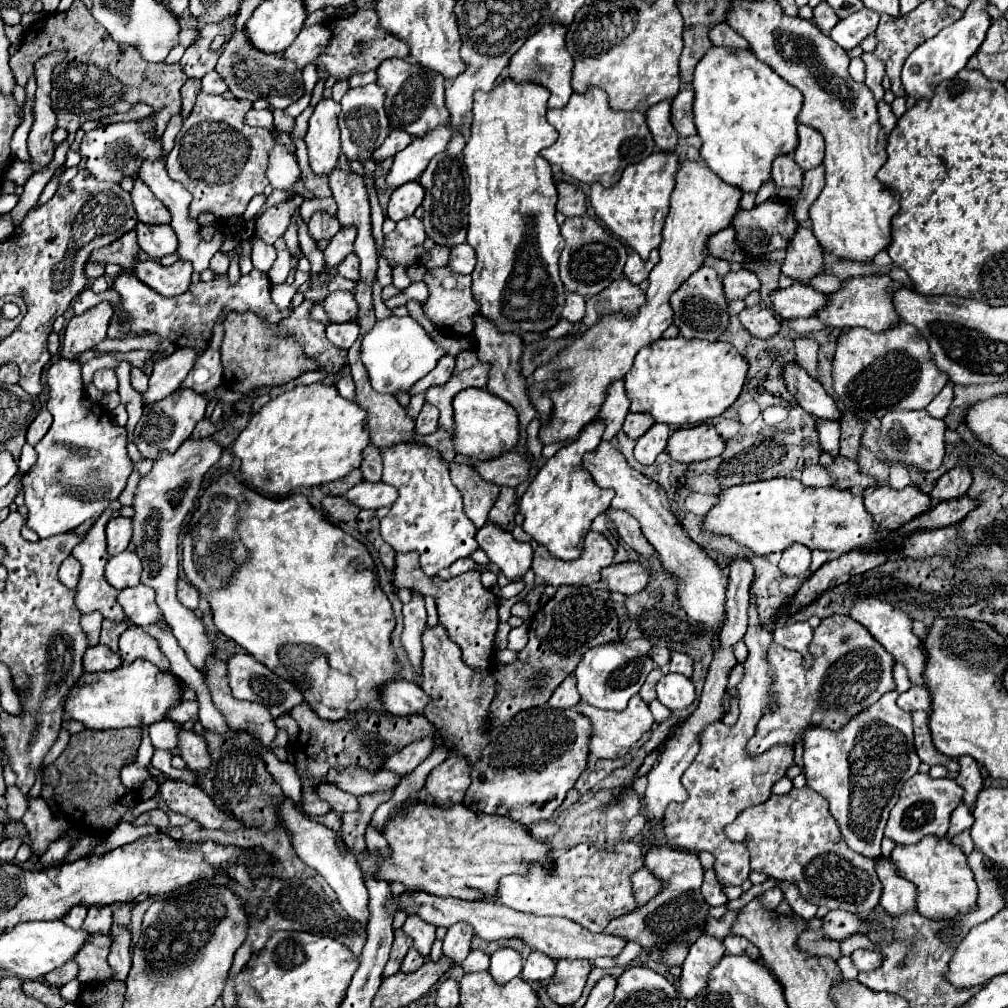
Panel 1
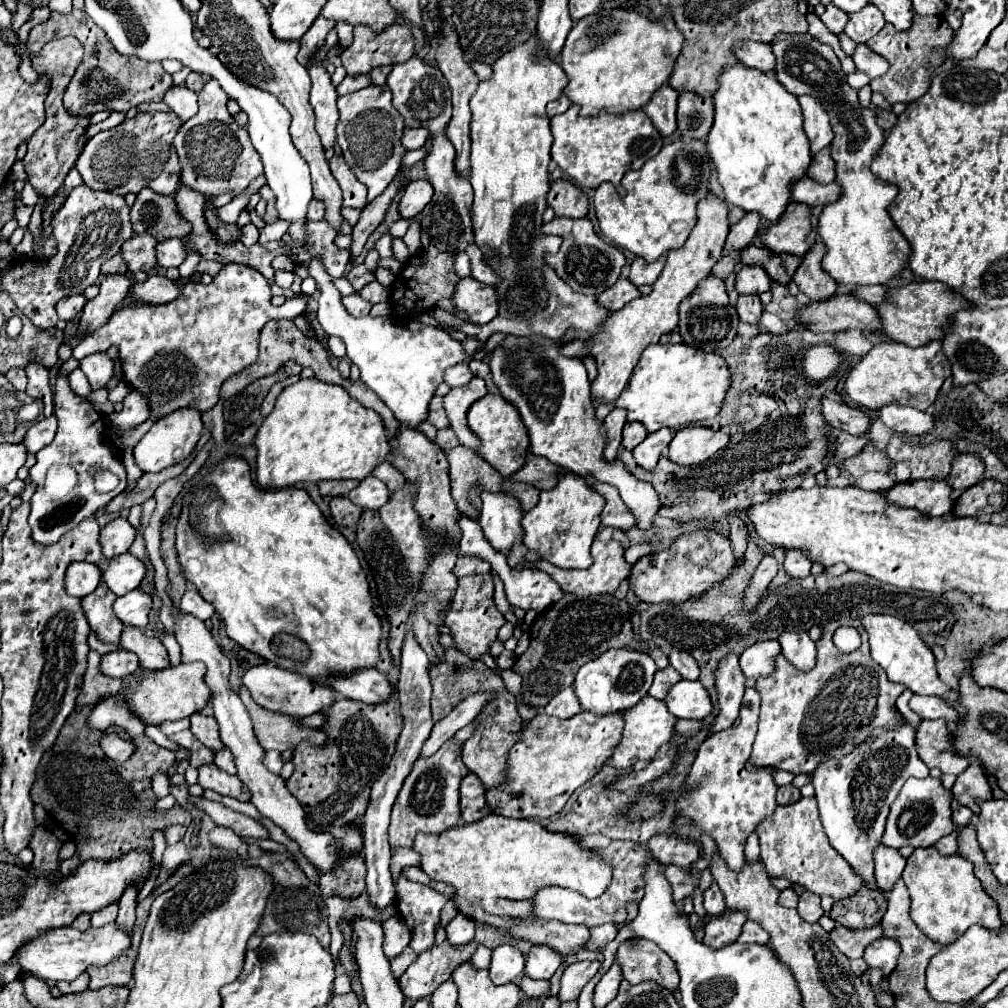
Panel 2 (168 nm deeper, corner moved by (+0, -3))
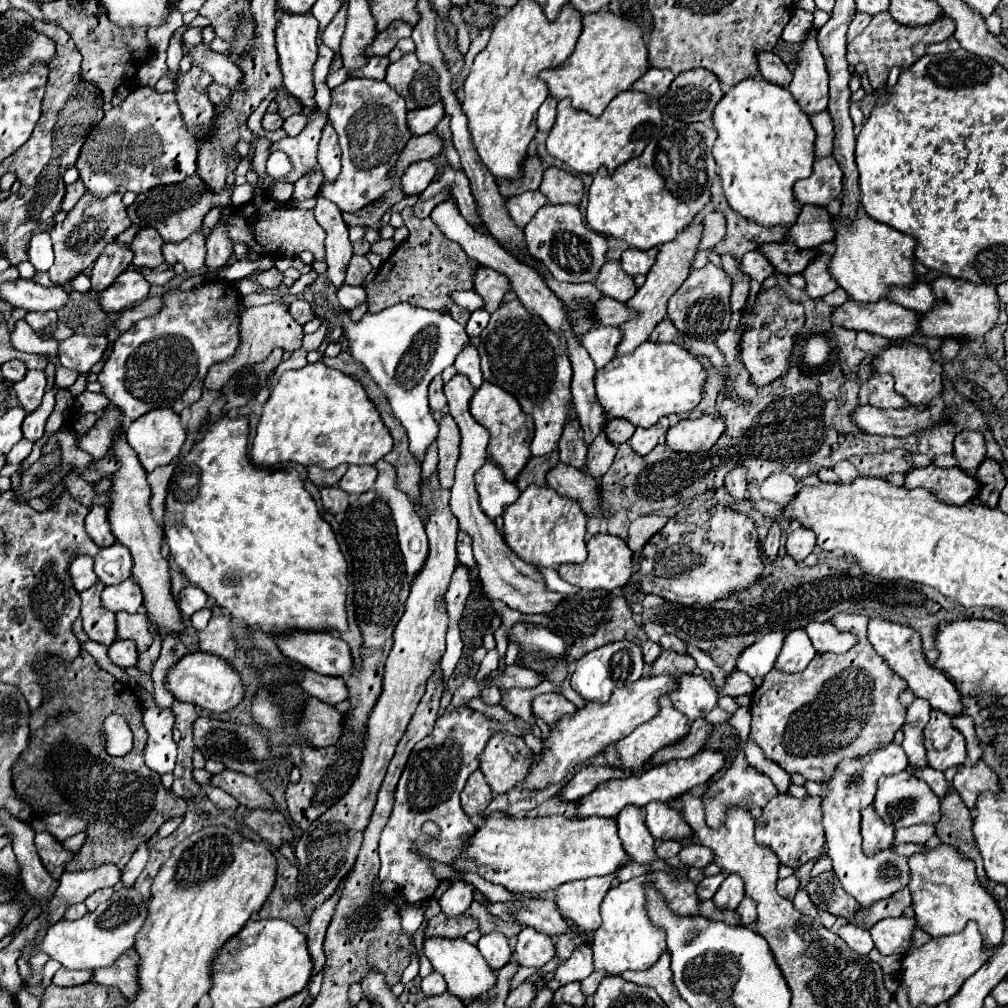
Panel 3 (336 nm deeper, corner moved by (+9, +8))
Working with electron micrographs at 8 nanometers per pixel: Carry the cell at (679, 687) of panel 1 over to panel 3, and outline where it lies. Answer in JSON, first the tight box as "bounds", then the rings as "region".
{"bounds":[669,674,717,722],"region":[[[681,674],[677,678],[677,688],[669,694],[675,710],[683,712],[691,722],[705,716],[717,706],[717,692],[703,676]]]}

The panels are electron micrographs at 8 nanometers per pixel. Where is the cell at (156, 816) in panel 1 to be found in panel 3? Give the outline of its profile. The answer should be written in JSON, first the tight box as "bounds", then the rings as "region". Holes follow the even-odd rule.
{"bounds":[13,652,187,872],"region":[[[81,652],[73,664],[63,666],[59,660],[51,660],[47,664],[47,674],[51,682],[51,690],[55,694],[43,702],[39,712],[31,716],[31,738],[27,750],[21,754],[21,758],[13,764],[13,788],[15,792],[25,800],[29,800],[33,814],[55,814],[65,810],[75,810],[75,814],[83,820],[87,820],[87,840],[83,842],[81,850],[73,856],[71,862],[67,862],[67,872],[79,872],[79,870],[91,870],[99,868],[103,864],[115,864],[119,870],[129,862],[129,858],[135,854],[139,844],[149,842],[149,838],[157,832],[157,828],[173,818],[183,816],[187,810],[187,804],[183,798],[175,796],[171,790],[165,790],[161,786],[161,776],[151,772],[143,762],[143,748],[147,744],[147,730],[143,728],[141,720],[141,706],[133,690],[115,680],[109,672],[97,666],[91,654]],[[103,712],[119,712],[129,726],[133,728],[135,744],[133,750],[127,756],[109,756],[103,748],[101,736],[97,736],[97,728],[103,722]]]}

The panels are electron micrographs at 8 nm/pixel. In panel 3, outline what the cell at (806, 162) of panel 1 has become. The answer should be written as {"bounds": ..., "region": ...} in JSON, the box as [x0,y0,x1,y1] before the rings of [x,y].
{"bounds":[789,30,829,116],"region":[[[813,30],[803,42],[803,48],[799,52],[799,68],[793,72],[793,80],[789,84],[789,92],[807,116],[827,110],[829,102],[829,76],[819,46],[815,42],[815,34],[817,32]]]}

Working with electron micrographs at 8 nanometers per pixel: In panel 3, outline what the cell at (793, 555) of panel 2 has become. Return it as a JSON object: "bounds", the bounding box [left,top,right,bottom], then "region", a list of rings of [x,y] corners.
{"bounds":[785,528,815,562],"region":[[[797,528],[787,536],[785,548],[787,548],[787,556],[803,562],[815,548],[815,534],[807,528]]]}

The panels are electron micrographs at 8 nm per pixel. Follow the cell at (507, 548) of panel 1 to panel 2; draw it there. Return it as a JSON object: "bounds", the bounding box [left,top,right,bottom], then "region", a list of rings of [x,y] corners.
{"bounds":[482,491,524,555],"region":[[[484,491],[482,493],[482,531],[488,543],[500,553],[508,555],[512,545],[516,541],[522,541],[522,525],[520,525],[522,517],[524,517],[524,511],[520,509],[520,501],[514,495],[504,493],[504,491],[498,491],[498,493]]]}

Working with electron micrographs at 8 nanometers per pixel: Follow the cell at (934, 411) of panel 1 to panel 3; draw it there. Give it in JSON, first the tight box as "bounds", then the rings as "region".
{"bounds":[940,338,960,360],"region":[[[955,338],[943,339],[943,343],[941,345],[940,350],[941,350],[942,357],[945,360],[952,360],[957,356],[960,350],[959,341]]]}

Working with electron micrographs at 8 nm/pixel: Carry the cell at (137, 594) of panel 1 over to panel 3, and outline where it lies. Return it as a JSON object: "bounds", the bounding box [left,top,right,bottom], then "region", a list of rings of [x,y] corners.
{"bounds":[101,580,143,612],"region":[[[125,580],[117,586],[105,586],[103,594],[101,594],[101,604],[103,606],[117,606],[113,612],[121,612],[123,608],[119,606],[129,606],[125,608],[125,612],[137,612],[143,604],[143,594],[141,594],[141,588],[135,580]]]}

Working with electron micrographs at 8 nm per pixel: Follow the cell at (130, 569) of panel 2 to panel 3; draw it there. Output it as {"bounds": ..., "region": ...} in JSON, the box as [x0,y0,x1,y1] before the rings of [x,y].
{"bounds":[95,542,133,586],"region":[[[119,542],[101,548],[99,554],[95,556],[95,574],[105,586],[113,586],[131,578],[131,568],[133,558],[129,554],[129,548]]]}

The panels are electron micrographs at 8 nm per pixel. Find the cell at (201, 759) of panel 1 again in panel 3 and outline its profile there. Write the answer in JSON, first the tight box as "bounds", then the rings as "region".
{"bounds":[211,770,275,810],"region":[[[223,770],[219,774],[211,776],[211,784],[223,788],[227,794],[239,800],[239,804],[245,804],[249,810],[251,808],[269,808],[275,810],[273,798],[261,788],[257,778],[235,772],[235,770]]]}

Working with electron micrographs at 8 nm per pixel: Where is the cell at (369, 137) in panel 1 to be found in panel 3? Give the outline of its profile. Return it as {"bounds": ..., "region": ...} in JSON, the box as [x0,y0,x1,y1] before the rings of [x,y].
{"bounds":[323,78,411,212],"region":[[[349,78],[331,90],[329,122],[333,124],[343,150],[343,170],[333,186],[323,186],[323,196],[343,212],[355,212],[383,198],[397,182],[387,178],[411,132],[405,124],[405,100],[391,90],[385,80]]]}

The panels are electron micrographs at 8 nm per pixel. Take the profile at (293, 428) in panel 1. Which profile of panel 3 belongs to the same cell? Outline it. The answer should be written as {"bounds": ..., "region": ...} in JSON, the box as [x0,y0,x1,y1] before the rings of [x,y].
{"bounds":[251,362,393,468],"region":[[[323,362],[307,364],[301,370],[285,372],[275,384],[269,400],[263,406],[263,414],[257,426],[257,434],[251,446],[251,460],[255,466],[267,468],[275,462],[297,462],[305,466],[337,468],[339,464],[375,464],[393,446],[389,430],[383,426],[381,416],[373,402],[367,398],[361,384],[347,374],[327,368]]]}

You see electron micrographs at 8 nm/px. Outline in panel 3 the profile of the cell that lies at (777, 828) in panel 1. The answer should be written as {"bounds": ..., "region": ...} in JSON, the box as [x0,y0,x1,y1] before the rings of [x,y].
{"bounds":[755,794,825,868],"region":[[[777,794],[765,808],[761,818],[755,822],[755,840],[757,844],[769,848],[781,864],[797,868],[803,862],[823,858],[825,832],[821,826],[821,798],[793,798],[789,794]]]}

